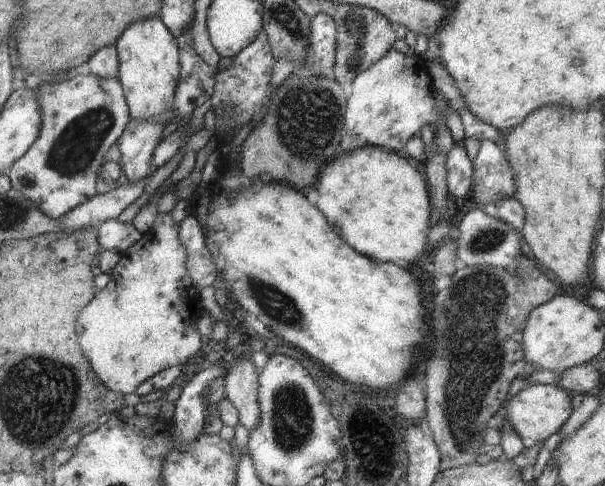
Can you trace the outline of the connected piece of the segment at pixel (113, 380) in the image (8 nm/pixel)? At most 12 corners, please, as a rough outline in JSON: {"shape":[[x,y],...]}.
{"shape":[[171,213],[121,253],[77,320],[111,391],[203,346]]}

